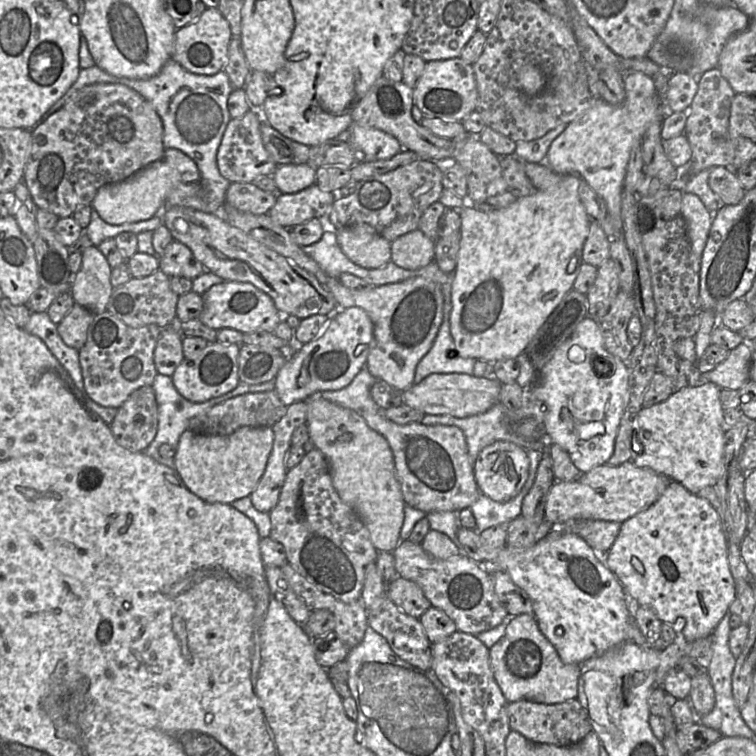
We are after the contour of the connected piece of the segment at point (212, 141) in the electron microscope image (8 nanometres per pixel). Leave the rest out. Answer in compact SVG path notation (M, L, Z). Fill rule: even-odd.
M168 59L161 70L149 79L129 79L113 76L98 66L94 65L87 69L80 69L79 76L70 89L43 115L39 122L47 119L56 110L60 109L77 91L85 86L98 83L122 84L143 96L151 103L163 123L163 146L165 149L178 149L189 156L196 163L201 176L201 196L175 196L185 201L194 201L203 204L203 207L221 210L225 203L225 195L230 182L225 179L217 167L217 152L220 146L225 129L231 119L228 110L228 98L234 90L227 73L224 70L214 75L199 75L189 72L173 59Z

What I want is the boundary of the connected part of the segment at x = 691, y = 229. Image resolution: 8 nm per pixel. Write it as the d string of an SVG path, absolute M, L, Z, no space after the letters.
M692 193L682 194L682 213L692 248L698 255L702 255L714 213L710 212L701 199Z

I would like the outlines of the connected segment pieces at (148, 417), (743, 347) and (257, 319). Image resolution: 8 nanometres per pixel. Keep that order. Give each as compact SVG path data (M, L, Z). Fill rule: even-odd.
M152 386L135 390L109 424L116 442L131 452L143 452L158 428L158 406Z
M747 341L730 350L727 358L713 370L701 373L699 386L713 382L721 389L739 390L750 380L751 350Z
M223 281L211 286L202 295L203 308L198 319L209 328L230 328L241 333L255 331L274 332L280 321L278 310L272 299L250 283Z

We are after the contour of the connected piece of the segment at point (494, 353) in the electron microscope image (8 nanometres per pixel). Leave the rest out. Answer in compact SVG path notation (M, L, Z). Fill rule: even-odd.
M563 174L558 183L548 190L537 189L531 195L518 197L515 202L505 208L492 211L479 211L475 207L463 206L458 210L462 221L460 229L460 249L452 282L452 310L450 313L450 332L454 341L455 350L449 351L449 357L458 355L462 358L474 358L490 363L497 360L516 359L524 352L530 341L549 315L559 305L566 293L574 289L574 281L583 263L582 249L591 222L579 197L580 182L581 178L578 175Z

